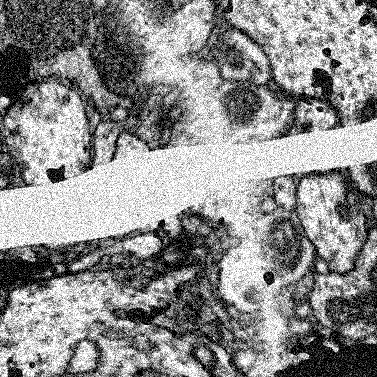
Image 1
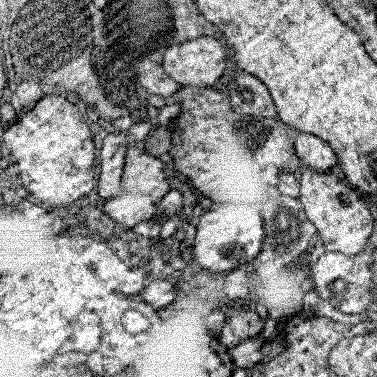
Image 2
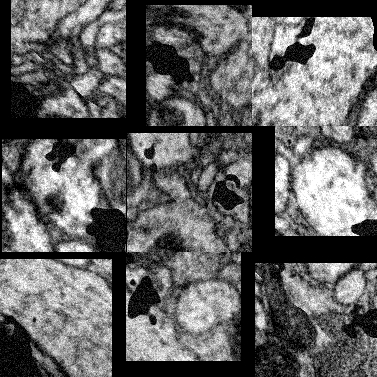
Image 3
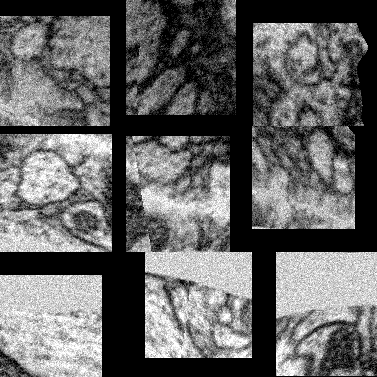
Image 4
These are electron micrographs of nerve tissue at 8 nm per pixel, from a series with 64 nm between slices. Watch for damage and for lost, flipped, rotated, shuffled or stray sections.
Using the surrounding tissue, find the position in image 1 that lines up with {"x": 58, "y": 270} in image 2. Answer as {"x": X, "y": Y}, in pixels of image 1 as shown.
{"x": 57, "y": 306}

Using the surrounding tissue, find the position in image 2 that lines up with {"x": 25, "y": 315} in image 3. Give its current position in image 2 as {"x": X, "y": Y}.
{"x": 356, "y": 70}

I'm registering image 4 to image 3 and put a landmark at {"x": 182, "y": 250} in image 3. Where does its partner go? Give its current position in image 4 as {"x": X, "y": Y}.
{"x": 132, "y": 198}

